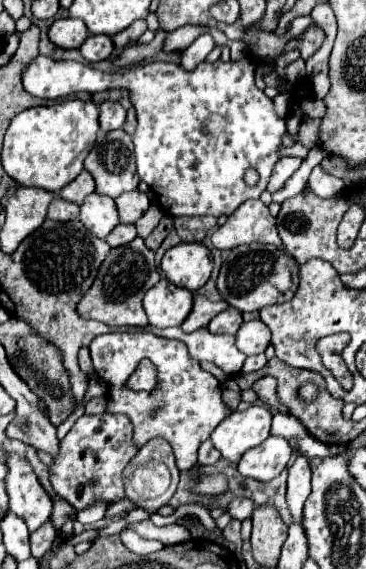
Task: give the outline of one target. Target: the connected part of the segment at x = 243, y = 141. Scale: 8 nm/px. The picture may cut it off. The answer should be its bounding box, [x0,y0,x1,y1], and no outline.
[22,55,286,217]

